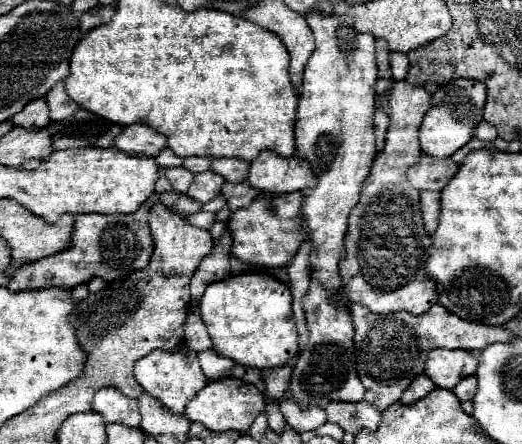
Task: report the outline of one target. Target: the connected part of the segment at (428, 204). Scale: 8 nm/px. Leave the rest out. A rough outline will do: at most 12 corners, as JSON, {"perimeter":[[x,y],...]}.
{"perimeter":[[421,192],[425,228],[433,234],[439,226],[441,192]]}

